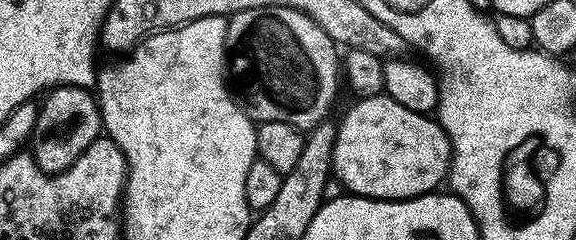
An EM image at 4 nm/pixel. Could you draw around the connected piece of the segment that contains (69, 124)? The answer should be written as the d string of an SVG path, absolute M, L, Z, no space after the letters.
M60 85L42 98L35 130L31 133L29 152L41 171L60 173L87 150L89 143L101 136L102 129L103 114L99 112L96 94L91 89L76 85Z

